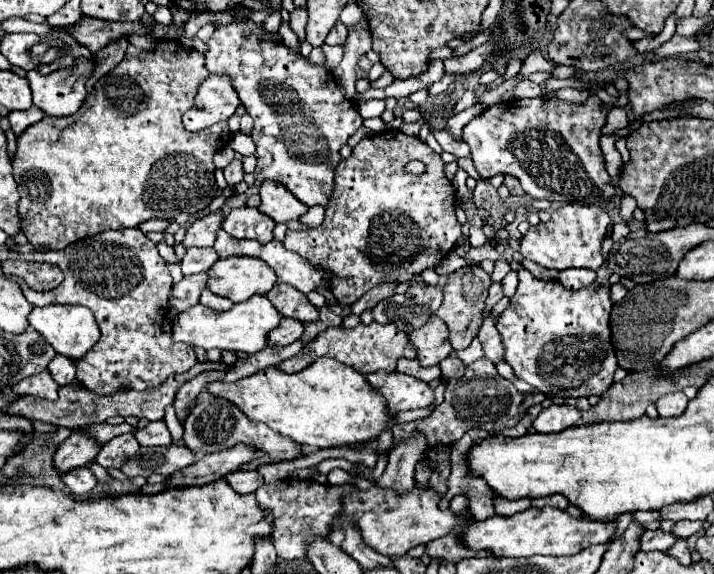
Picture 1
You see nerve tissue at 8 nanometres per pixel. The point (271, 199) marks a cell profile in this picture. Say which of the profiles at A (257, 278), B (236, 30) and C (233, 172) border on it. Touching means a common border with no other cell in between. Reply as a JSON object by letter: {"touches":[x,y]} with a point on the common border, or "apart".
{"A":"apart","B":{"touches":[288,190]},"C":"apart"}

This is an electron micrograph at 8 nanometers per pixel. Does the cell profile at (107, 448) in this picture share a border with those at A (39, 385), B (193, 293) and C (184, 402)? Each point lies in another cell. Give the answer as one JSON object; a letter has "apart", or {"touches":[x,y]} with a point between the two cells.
{"A":"apart","B":"apart","C":"apart"}

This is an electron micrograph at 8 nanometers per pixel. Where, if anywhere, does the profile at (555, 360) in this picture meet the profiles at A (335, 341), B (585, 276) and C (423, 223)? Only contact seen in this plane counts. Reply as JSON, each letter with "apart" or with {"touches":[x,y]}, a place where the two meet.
{"A":"apart","B":{"touches":[573,289]},"C":"apart"}

